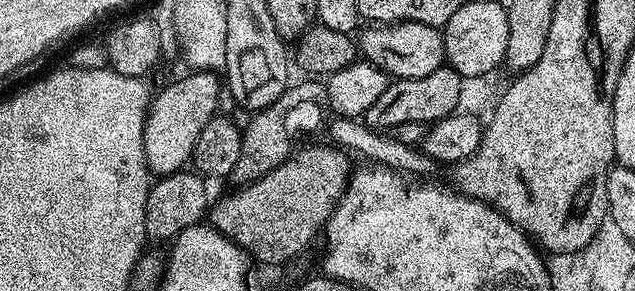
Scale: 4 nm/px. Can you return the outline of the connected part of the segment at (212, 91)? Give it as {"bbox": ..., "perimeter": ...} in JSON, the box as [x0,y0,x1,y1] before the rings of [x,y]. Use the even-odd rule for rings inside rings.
{"bbox":[143,72,220,175],"perimeter":[[[211,72],[188,74],[188,78],[169,83],[156,98],[154,95],[147,107],[147,117],[143,119],[143,159],[152,175],[174,174],[176,170],[184,169],[192,161],[201,128],[216,117],[219,109],[220,79],[218,82],[215,79],[218,77]]]}

